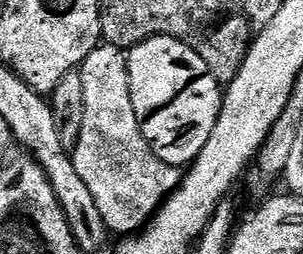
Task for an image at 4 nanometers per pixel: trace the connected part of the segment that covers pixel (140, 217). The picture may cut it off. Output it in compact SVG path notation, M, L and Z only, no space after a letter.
M110 45L95 47L93 53L89 53L89 57L83 60L81 74L84 81L85 117L79 140L73 150L75 168L77 173L81 173L81 181L89 185L89 193L93 193L93 201L97 201L97 209L108 232L115 234L116 231L116 236L126 237L151 222L152 215L159 210L159 204L179 188L184 172L161 161L161 157L153 153L141 133L137 113L133 113L133 97L129 93L129 69L127 51L124 48Z

